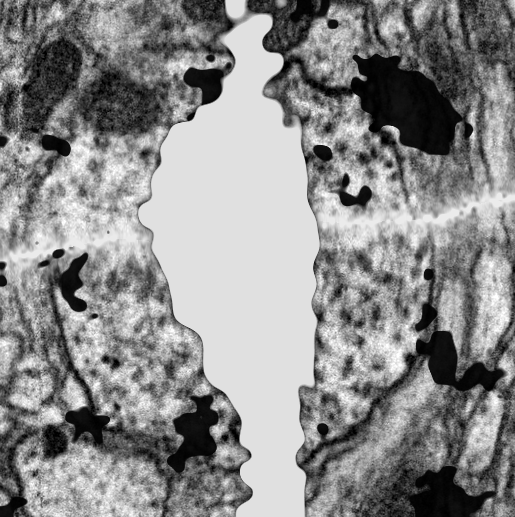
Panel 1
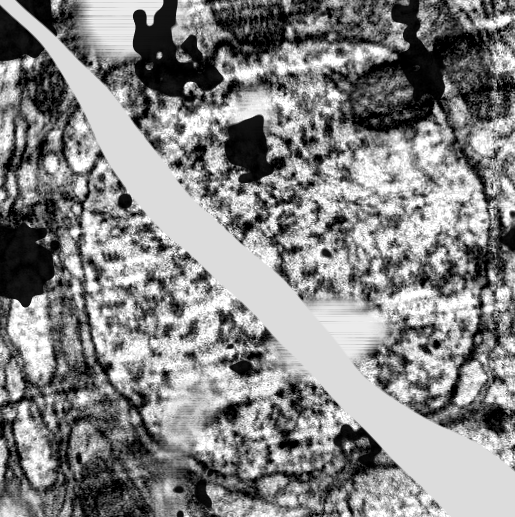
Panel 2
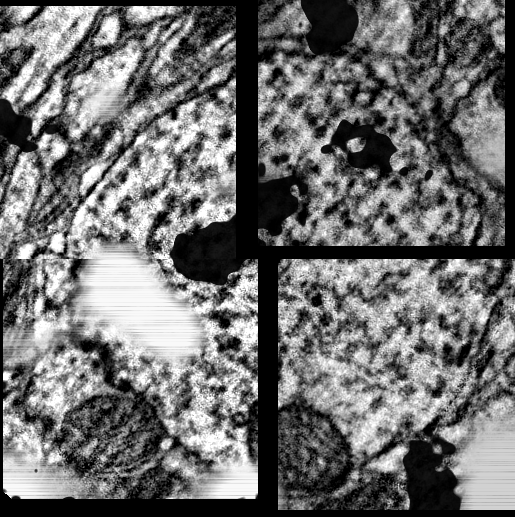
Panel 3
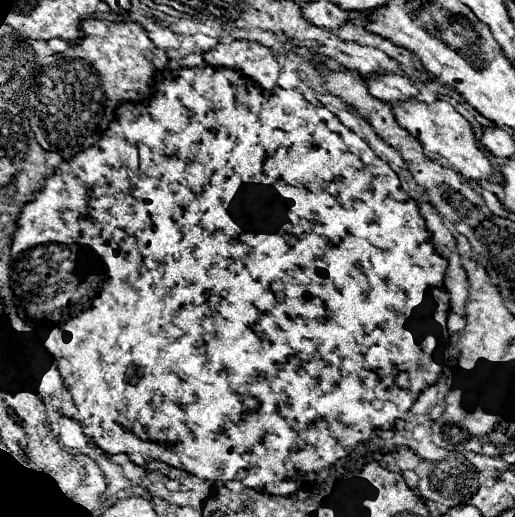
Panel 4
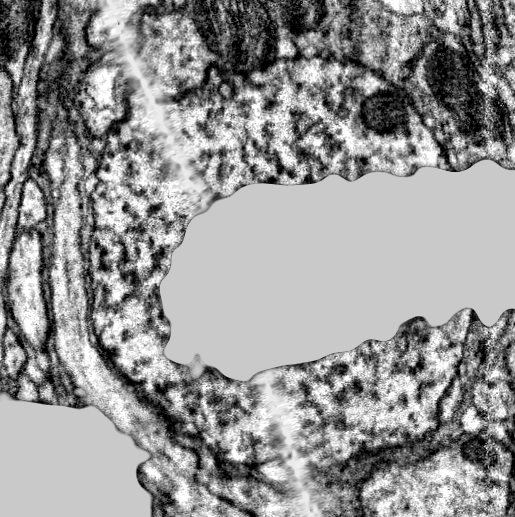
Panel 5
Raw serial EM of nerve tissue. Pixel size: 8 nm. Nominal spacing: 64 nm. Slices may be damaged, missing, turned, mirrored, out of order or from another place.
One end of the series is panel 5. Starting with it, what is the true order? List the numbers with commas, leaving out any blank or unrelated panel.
5, 1, 2, 3, 4

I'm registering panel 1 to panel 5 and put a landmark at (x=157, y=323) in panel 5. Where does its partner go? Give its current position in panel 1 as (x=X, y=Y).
(x=365, y=329)

